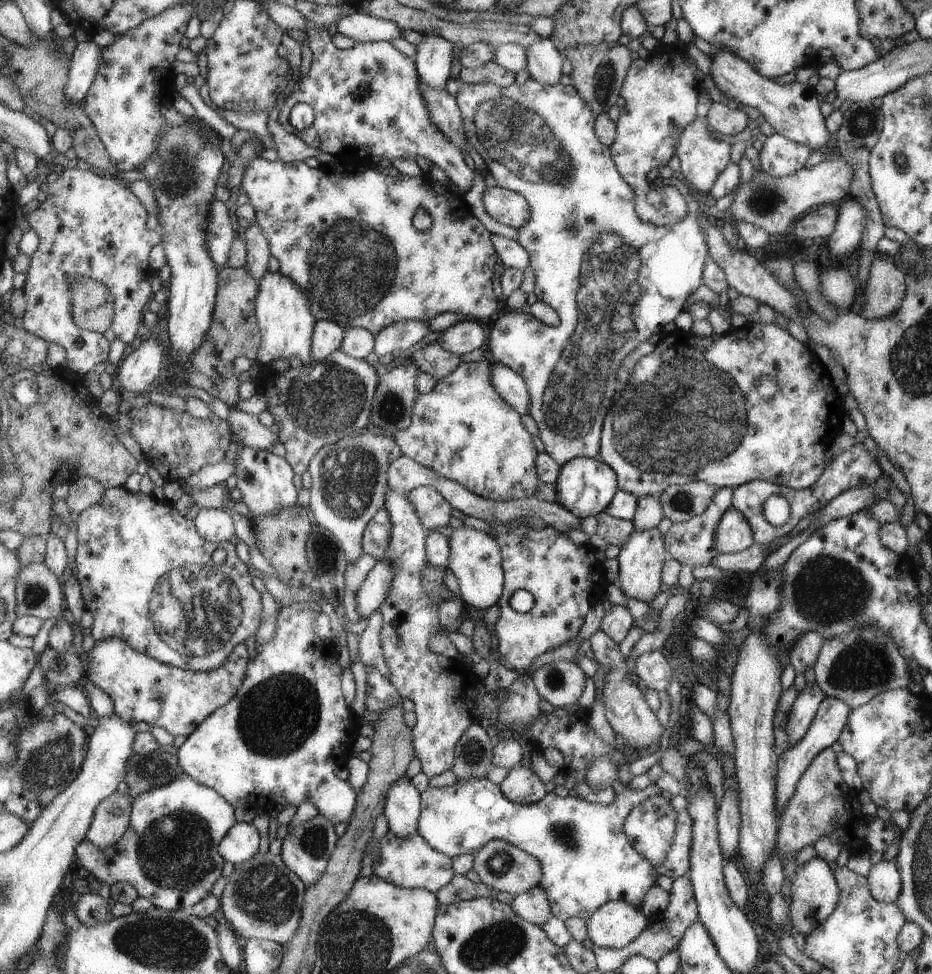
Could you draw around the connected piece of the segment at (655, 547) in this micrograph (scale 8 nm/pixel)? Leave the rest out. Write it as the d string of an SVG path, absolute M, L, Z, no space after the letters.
M657 527L643 529L642 531L633 530L619 549L616 557L618 562L618 588L627 598L649 603L663 588L661 570L662 564L667 559L667 548L662 540L662 534L659 533Z

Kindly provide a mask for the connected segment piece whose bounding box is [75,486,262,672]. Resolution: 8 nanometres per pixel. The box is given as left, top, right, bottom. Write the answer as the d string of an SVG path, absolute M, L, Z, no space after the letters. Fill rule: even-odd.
M126 486L107 489L101 504L94 504L79 514L77 539L78 547L75 563L78 571L76 574L82 586L86 608L94 618L91 635L97 643L109 637L123 637L138 653L145 653L147 656L173 667L189 668L191 671L203 672L213 670L224 663L229 655L233 655L235 646L243 643L243 640L259 630L262 618L260 593L255 590L251 582L250 572L246 564L235 555L235 545L228 541L212 543L203 540L203 537L198 535L194 521L181 516L175 507L165 500L158 502L152 495L144 495L137 490L135 492L130 491ZM211 561L214 564L219 564L215 568L219 572L223 572L225 576L229 576L233 580L233 584L239 588L243 618L241 618L235 632L232 632L233 636L219 650L203 654L203 656L189 656L189 660L187 660L187 656L179 656L177 652L171 652L171 648L159 640L159 636L153 630L153 622L149 620L147 600L149 600L149 594L153 590L153 584L159 580L161 574L165 574L171 568L181 566L181 564L189 564L189 562L209 564Z

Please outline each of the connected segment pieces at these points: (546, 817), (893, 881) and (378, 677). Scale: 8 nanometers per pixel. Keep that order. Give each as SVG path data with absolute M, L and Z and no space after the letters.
M485 777L476 778L476 779L455 779L454 782L446 784L444 787L428 787L425 791L420 794L420 813L418 816L418 825L416 826L416 833L433 848L433 850L439 851L441 854L445 854L449 858L462 855L465 853L473 854L475 851L478 851L485 843L489 843L491 839L501 839L507 841L509 844L515 845L515 848L522 849L523 852L529 853L531 856L534 856L541 864L542 867L542 878L540 883L537 885L541 887L546 894L547 902L549 903L550 913L557 920L564 921L570 919L571 917L579 917L581 920L586 921L598 910L602 904L605 904L607 901L626 901L627 904L638 908L640 902L642 901L643 895L655 885L655 878L664 874L668 876L671 880L675 880L680 876L687 874L690 870L690 844L692 842L692 818L689 816L689 813L686 811L688 800L685 796L675 796L670 798L672 807L676 812L676 825L674 830L674 835L672 838L672 843L670 844L669 850L667 851L666 857L663 859L661 864L653 866L646 858L643 858L640 854L635 852L635 849L631 846L629 840L623 832L622 826L627 814L629 811L642 800L645 800L647 797L652 797L655 795L661 795L661 792L657 786L650 782L645 788L632 789L629 786L618 787L615 800L610 802L608 805L602 805L599 803L588 803L586 800L575 798L573 796L567 795L566 797L559 797L553 792L547 793L541 800L538 800L537 803L533 804L519 804L515 801L507 800L507 797L503 794L499 785L494 784Z
M894 860L871 865L865 879L871 896L880 903L894 903L899 896L901 879Z
M366 669L364 708L368 712L386 709L400 704L401 697L395 687L377 669Z

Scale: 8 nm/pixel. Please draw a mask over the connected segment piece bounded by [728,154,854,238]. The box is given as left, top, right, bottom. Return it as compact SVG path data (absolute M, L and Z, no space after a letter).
M837 155L830 160L824 160L816 165L807 168L799 169L797 172L790 175L773 178L761 170L752 172L748 182L742 186L735 188L737 194L734 195L733 202L731 202L729 212L735 219L734 223L743 221L751 223L754 227L762 228L768 235L778 237L789 224L793 224L795 219L798 219L807 208L811 206L826 205L829 202L839 202L847 192L850 192L854 172L852 166L841 155Z

